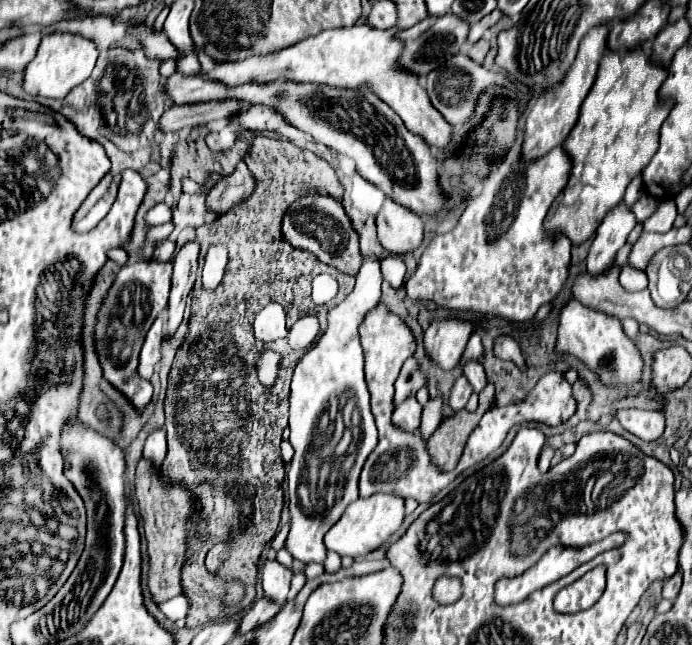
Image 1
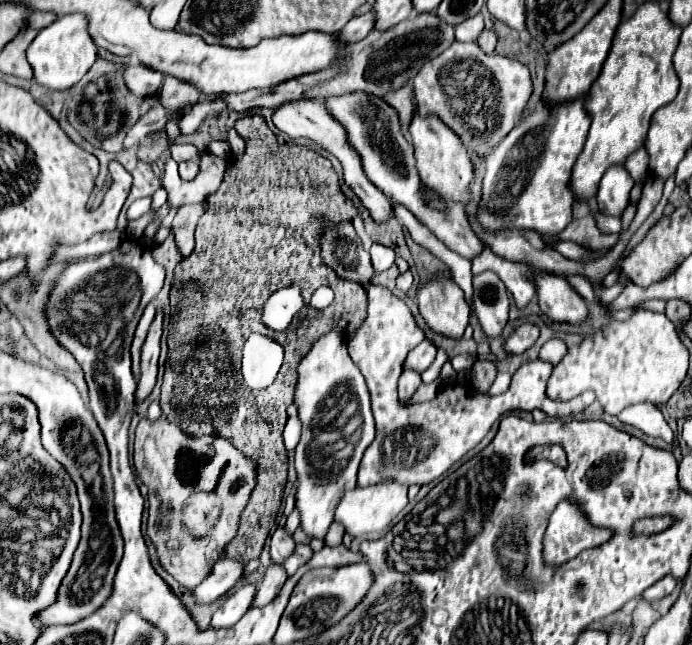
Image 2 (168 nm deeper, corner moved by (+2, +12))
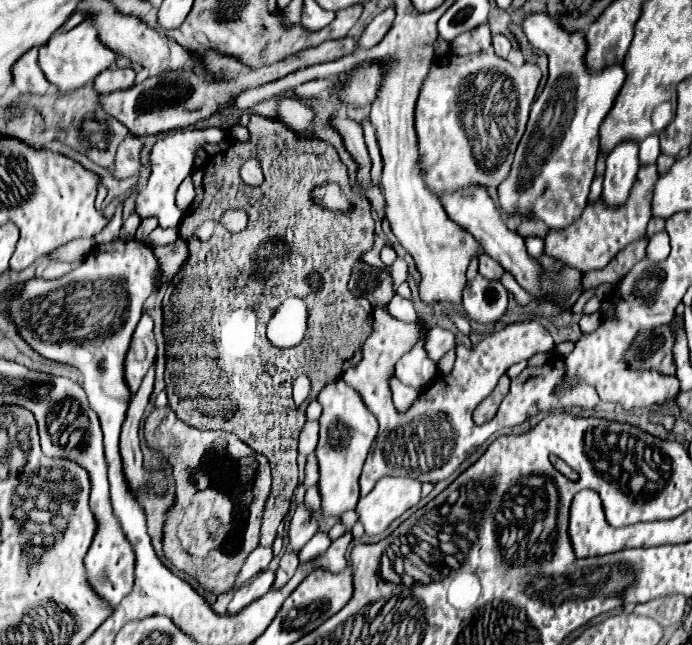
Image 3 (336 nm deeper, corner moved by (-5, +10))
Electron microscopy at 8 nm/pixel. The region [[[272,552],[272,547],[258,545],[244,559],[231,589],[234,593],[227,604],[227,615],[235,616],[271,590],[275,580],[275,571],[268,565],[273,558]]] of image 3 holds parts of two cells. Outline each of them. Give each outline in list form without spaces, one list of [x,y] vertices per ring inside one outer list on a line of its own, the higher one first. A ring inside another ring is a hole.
[[[256,547],[250,554],[244,559],[242,567],[240,567],[239,574],[236,576],[234,585],[231,591],[235,592],[237,588],[242,585],[246,585],[249,580],[252,580],[258,573],[262,573],[269,569],[270,560],[273,558],[272,547]]]
[[[266,569],[266,571],[258,573],[246,585],[242,585],[235,590],[233,598],[227,604],[226,614],[235,616],[235,614],[246,609],[246,606],[251,605],[252,602],[271,590],[274,580],[275,571],[272,569]]]

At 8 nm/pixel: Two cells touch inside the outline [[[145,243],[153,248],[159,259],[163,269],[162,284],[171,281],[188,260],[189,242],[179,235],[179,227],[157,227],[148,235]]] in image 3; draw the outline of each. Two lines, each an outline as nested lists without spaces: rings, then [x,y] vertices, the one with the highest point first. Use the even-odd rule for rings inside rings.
[[[157,227],[152,233],[150,233],[150,235],[148,235],[148,238],[146,238],[145,243],[147,243],[148,246],[154,249],[156,248],[156,246],[164,246],[165,244],[171,244],[178,237],[180,237],[179,227]]]
[[[180,236],[171,244],[156,246],[153,252],[158,257],[160,267],[163,269],[161,283],[167,283],[171,281],[172,277],[179,272],[180,268],[188,260],[189,242],[185,237]]]

